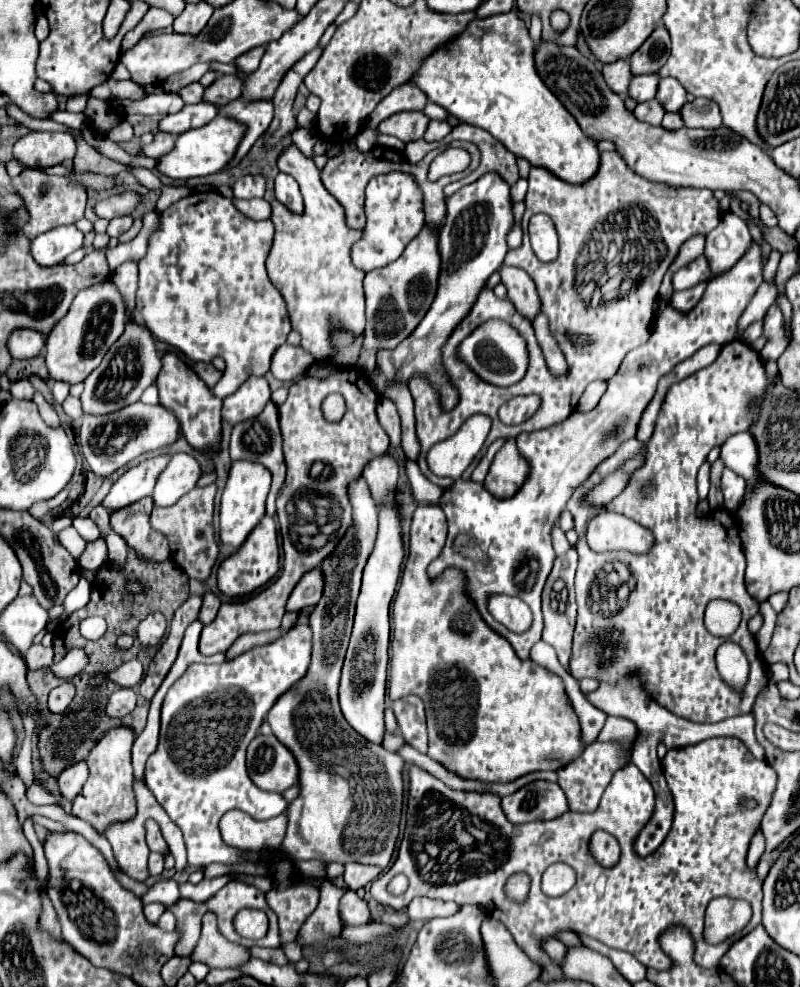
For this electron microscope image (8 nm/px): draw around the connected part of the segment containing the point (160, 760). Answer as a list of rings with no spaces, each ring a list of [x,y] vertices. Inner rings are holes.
[[[294,624],[288,634],[282,638],[266,644],[256,646],[242,656],[224,662],[224,664],[192,664],[182,678],[174,682],[168,690],[164,706],[162,706],[162,736],[154,756],[148,758],[146,764],[146,786],[158,800],[158,804],[166,810],[172,822],[182,830],[186,850],[188,850],[188,864],[194,868],[204,868],[212,862],[222,864],[240,864],[244,862],[242,850],[226,846],[218,822],[228,810],[242,810],[250,814],[254,820],[268,820],[282,814],[288,802],[276,792],[264,792],[254,786],[246,772],[246,748],[250,740],[258,734],[260,724],[264,722],[268,710],[274,706],[280,694],[284,694],[294,682],[298,682],[310,664],[310,650],[312,650],[312,632],[308,624]]]

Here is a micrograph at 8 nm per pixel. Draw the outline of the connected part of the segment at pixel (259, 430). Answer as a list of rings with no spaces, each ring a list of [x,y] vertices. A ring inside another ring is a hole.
[[[268,402],[264,412],[256,420],[246,420],[246,422],[234,426],[232,438],[230,438],[230,456],[232,456],[232,460],[242,460],[242,456],[254,456],[254,460],[258,460],[272,472],[272,490],[268,494],[266,514],[274,516],[276,498],[282,490],[284,476],[286,476],[286,464],[284,464],[284,456],[282,456],[282,438],[280,438],[280,428],[278,428],[278,408],[274,406],[274,402]]]

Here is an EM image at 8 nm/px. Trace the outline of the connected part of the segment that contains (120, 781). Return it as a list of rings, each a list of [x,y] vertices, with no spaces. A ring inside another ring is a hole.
[[[114,728],[110,730],[90,752],[88,756],[88,780],[82,792],[72,802],[72,816],[94,826],[98,834],[104,834],[112,824],[132,820],[136,816],[136,800],[132,792],[131,749],[134,742],[134,732],[130,728]]]

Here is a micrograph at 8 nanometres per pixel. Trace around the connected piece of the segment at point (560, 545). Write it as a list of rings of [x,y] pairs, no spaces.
[[[554,526],[552,528],[552,544],[554,544],[554,550],[556,550],[558,556],[562,556],[570,548],[570,544],[568,544],[564,532],[560,530],[560,526]]]

